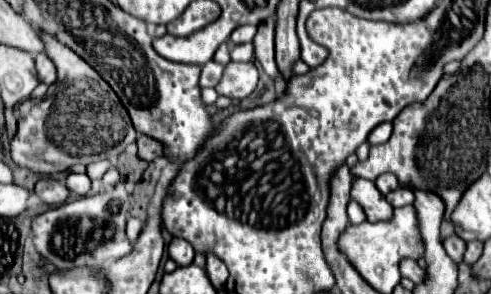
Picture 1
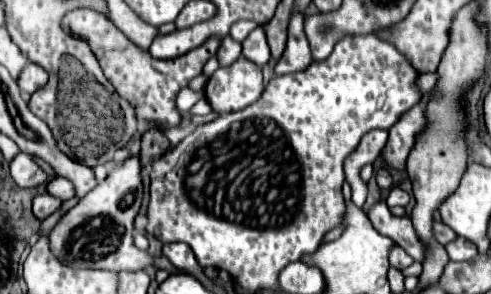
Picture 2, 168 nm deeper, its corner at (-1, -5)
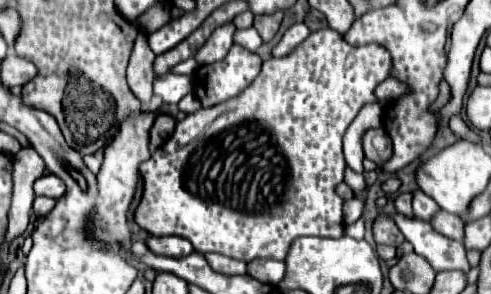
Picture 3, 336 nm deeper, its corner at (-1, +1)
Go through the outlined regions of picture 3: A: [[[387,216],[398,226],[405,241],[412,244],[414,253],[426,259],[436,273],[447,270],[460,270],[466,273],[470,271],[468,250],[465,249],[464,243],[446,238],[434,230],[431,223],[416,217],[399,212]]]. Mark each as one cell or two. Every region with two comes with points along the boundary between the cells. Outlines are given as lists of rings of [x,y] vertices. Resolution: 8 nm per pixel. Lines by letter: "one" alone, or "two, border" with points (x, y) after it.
A: one

